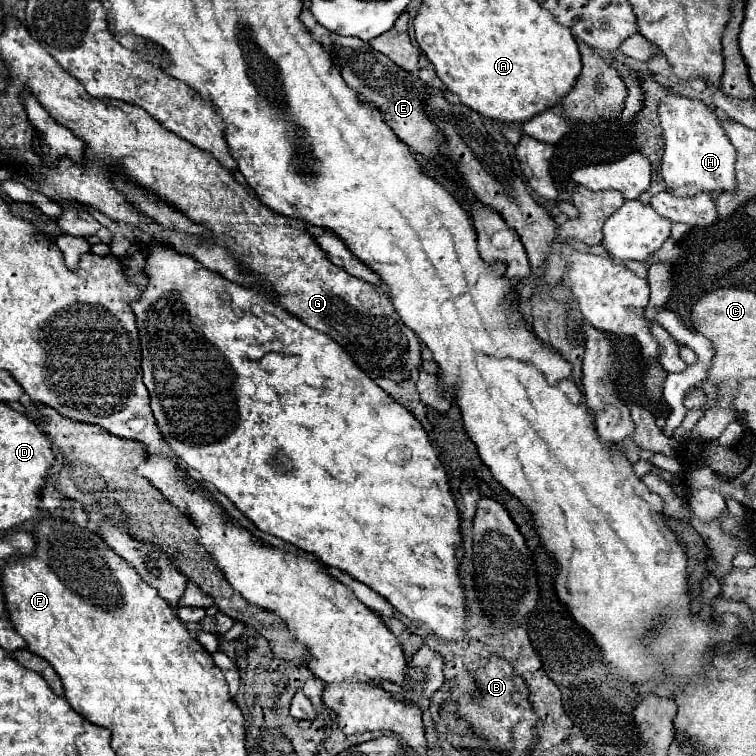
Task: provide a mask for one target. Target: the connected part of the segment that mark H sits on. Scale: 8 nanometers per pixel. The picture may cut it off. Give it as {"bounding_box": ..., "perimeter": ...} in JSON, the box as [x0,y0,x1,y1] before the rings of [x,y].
{"bounding_box":[658,93,736,197],"perimeter":[[[666,93],[658,105],[658,119],[664,133],[664,157],[662,157],[662,179],[676,197],[692,197],[700,191],[732,191],[736,183],[734,165],[736,149],[732,147],[718,111],[700,99]]]}

